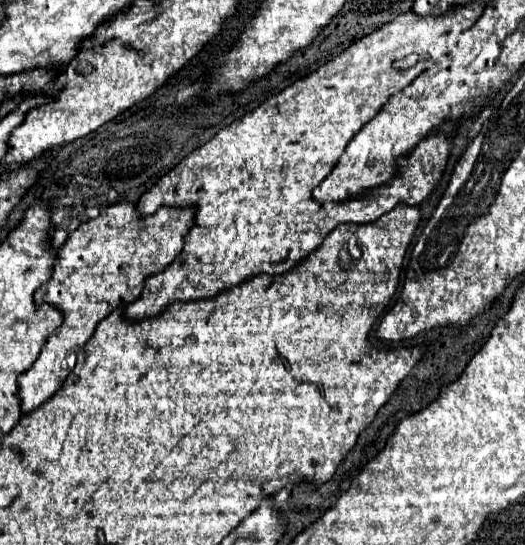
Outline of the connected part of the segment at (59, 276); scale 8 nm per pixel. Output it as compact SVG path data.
M121 201L121 203L113 203L113 205L105 207L99 217L81 223L75 231L69 233L69 239L65 241L65 245L61 245L61 249L57 253L57 261L53 265L51 281L47 281L43 291L41 291L43 301L47 301L47 303L51 303L63 311L65 321L45 341L37 361L29 367L29 371L19 375L19 395L21 395L23 413L29 413L35 407L39 407L43 401L47 401L63 385L67 375L73 371L75 351L83 343L89 341L97 323L101 319L105 319L111 311L115 311L121 301L125 301L125 303L135 301L141 295L143 281L149 275L163 271L181 253L183 243L185 243L185 235L191 229L191 225L195 223L195 213L197 213L197 207L167 207L167 205L163 205L153 215L141 217L137 213L135 203Z

